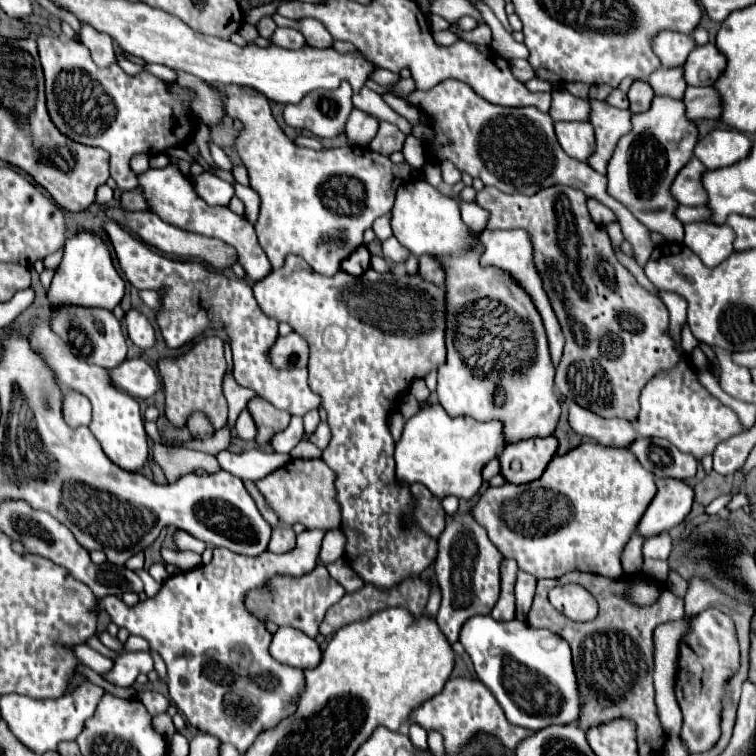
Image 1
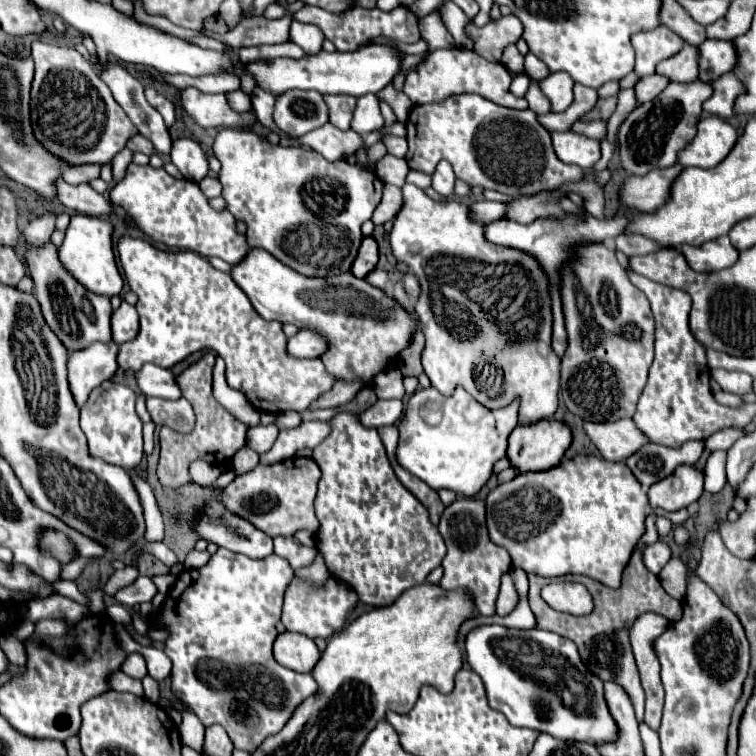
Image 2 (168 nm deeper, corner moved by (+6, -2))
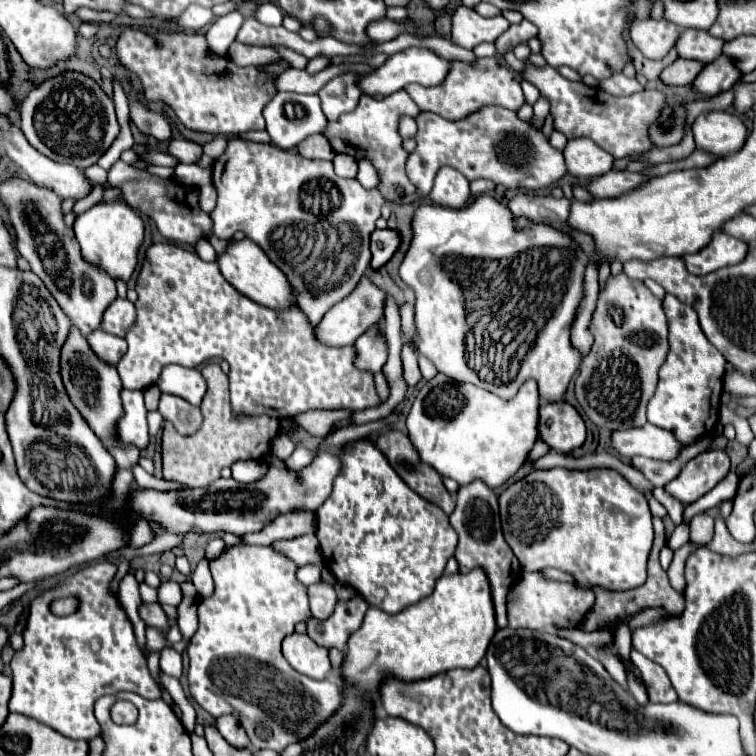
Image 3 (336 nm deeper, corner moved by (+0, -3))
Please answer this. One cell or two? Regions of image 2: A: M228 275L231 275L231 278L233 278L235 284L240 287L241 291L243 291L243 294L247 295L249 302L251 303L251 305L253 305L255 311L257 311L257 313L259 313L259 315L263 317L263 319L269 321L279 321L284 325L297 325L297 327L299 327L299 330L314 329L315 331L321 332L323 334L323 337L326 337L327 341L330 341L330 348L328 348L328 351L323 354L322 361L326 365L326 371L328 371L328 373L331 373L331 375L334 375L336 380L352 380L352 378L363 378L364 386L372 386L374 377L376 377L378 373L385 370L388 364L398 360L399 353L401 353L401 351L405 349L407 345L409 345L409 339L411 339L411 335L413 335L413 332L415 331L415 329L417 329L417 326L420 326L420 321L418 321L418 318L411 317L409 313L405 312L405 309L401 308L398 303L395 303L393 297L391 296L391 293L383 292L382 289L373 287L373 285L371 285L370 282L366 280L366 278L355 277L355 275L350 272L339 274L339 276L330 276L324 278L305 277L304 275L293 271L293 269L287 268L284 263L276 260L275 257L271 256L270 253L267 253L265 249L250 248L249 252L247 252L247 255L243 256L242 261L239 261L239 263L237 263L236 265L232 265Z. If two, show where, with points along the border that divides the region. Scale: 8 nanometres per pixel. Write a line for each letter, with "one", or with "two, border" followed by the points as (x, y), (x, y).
A: one

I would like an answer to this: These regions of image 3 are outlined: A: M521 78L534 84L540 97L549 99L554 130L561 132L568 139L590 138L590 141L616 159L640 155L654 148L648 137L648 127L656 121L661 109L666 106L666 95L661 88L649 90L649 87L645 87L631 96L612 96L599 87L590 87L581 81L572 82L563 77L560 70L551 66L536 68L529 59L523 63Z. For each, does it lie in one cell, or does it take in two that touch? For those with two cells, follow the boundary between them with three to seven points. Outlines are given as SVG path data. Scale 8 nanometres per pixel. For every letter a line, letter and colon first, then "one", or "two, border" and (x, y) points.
A: one

